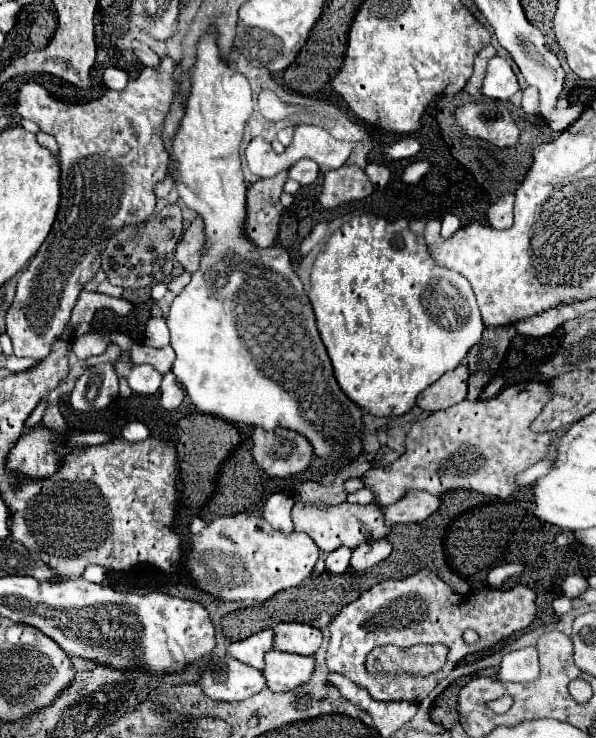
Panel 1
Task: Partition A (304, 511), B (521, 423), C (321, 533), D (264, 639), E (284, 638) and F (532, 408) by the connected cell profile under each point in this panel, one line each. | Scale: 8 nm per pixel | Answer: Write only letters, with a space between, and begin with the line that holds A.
A C
B F
D
E

